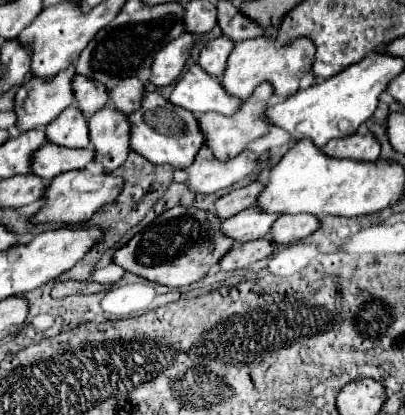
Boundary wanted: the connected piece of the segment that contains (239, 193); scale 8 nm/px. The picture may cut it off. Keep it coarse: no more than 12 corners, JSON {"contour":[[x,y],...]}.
{"contour":[[253,181],[215,201],[219,219],[251,207],[263,183]]}

